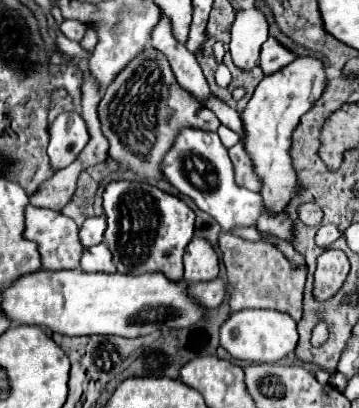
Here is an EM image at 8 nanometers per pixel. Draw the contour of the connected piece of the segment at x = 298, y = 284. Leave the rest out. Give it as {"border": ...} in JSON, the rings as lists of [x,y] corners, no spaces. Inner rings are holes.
{"border":[[[221,233],[219,235],[219,249],[223,253],[223,263],[227,267],[227,279],[235,281],[239,289],[231,293],[229,305],[233,311],[243,309],[277,309],[283,313],[293,315],[295,321],[303,315],[303,290],[306,282],[307,268],[300,266],[294,268],[285,255],[275,249],[273,245],[261,245],[261,243],[249,243],[245,239],[239,239],[235,235]],[[251,265],[259,265],[259,273],[251,277]]]}

